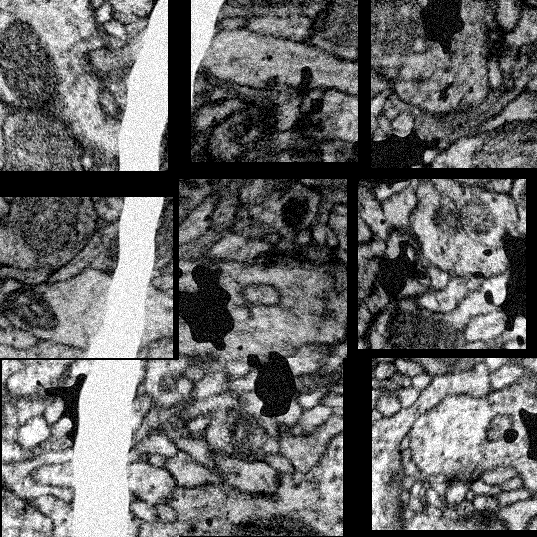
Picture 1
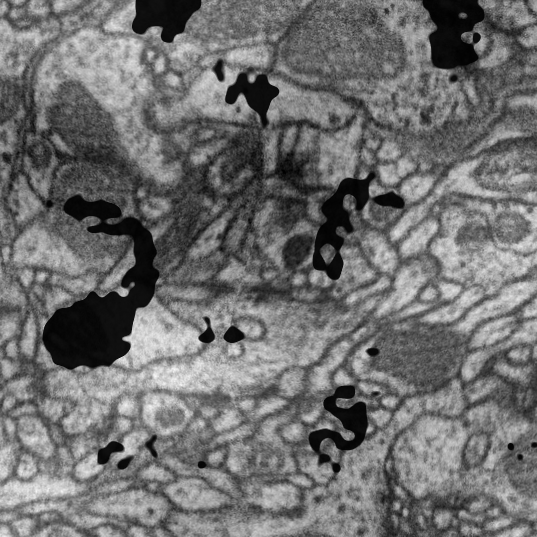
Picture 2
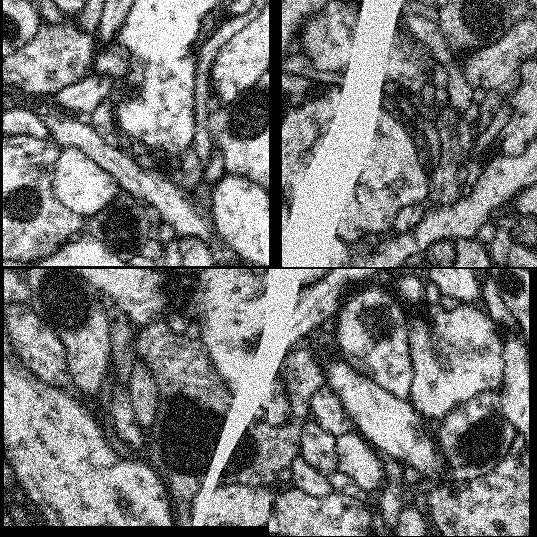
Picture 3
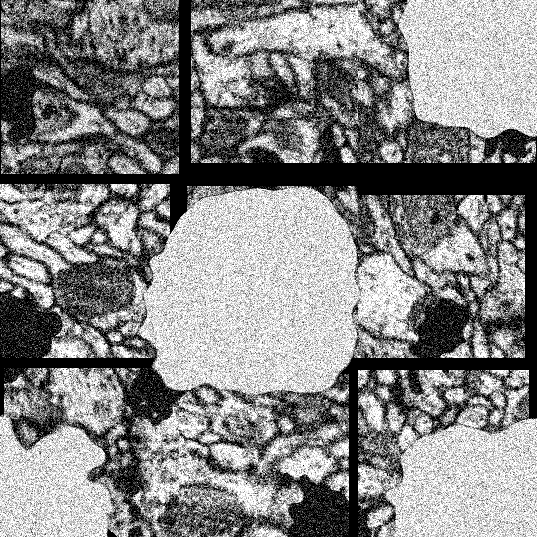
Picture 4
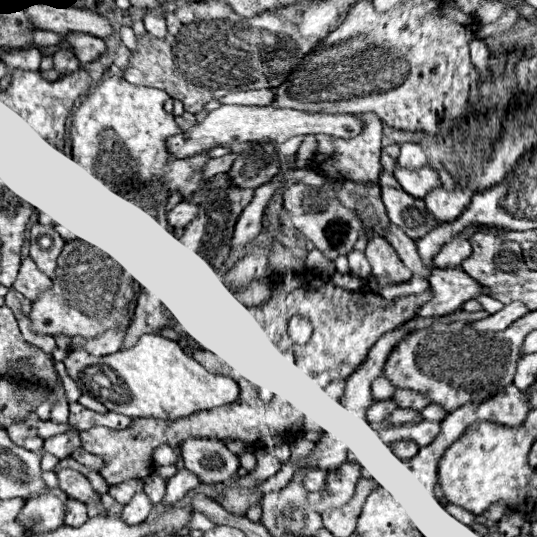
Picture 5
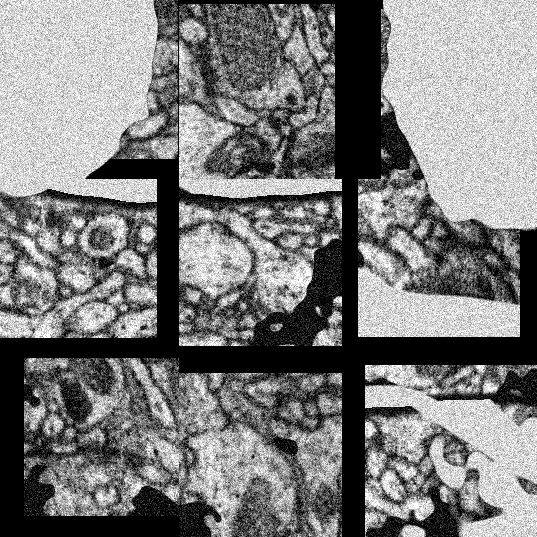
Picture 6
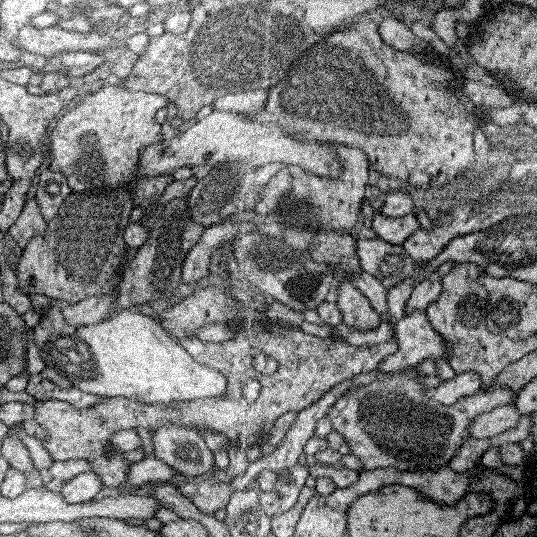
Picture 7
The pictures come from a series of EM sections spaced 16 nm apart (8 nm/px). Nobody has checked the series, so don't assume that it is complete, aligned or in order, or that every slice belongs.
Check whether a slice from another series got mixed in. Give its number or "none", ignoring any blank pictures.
3

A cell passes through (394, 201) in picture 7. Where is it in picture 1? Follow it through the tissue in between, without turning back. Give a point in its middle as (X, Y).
(404, 122)

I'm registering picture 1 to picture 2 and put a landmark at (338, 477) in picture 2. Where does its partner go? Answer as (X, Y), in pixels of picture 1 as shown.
(320, 465)

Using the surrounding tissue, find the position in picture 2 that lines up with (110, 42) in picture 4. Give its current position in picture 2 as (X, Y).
(436, 100)

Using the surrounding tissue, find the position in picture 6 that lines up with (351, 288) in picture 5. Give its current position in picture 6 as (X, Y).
(58, 453)

